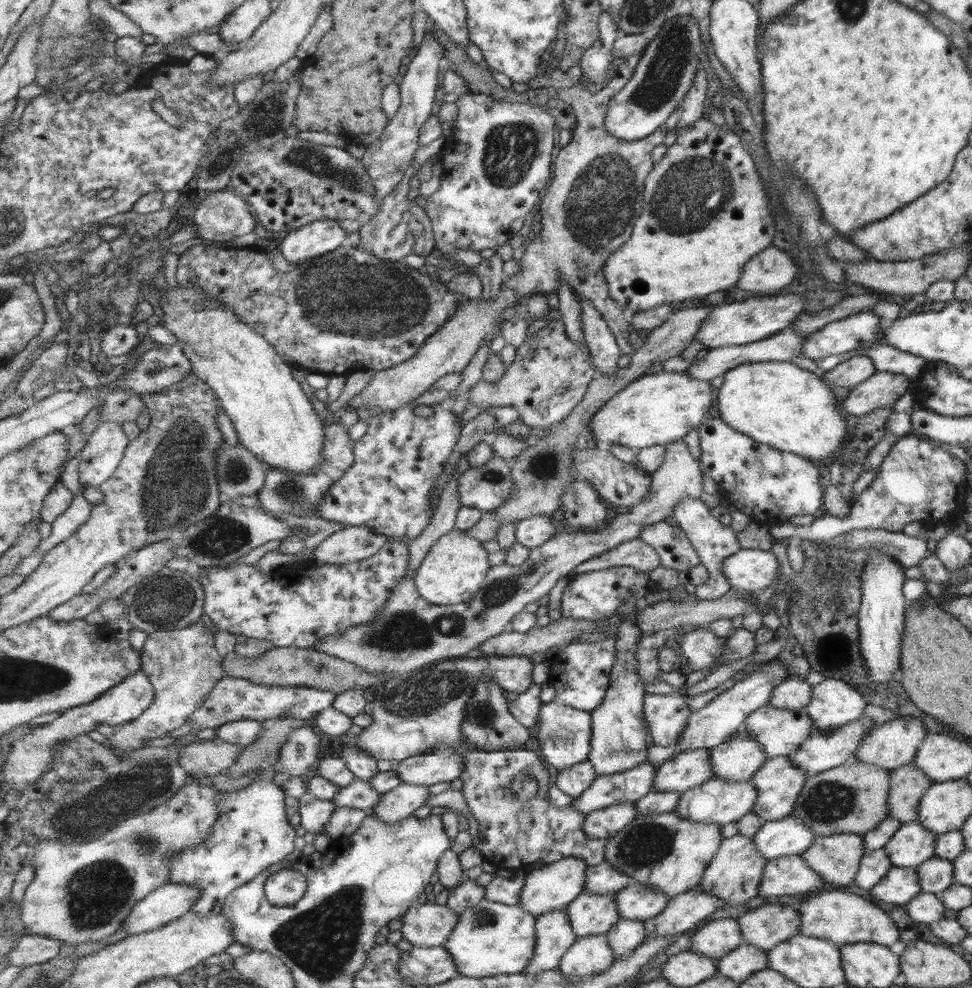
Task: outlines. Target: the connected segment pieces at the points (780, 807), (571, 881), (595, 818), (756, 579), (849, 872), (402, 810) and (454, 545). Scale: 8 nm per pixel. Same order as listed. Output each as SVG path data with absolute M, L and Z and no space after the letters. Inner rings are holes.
M787 755L767 757L762 764L762 768L749 780L749 783L755 786L756 792L754 806L751 806L751 813L757 815L763 822L779 820L789 815L807 777L809 776L803 770L794 768L791 765Z
M569 857L554 863L547 863L539 869L528 870L527 884L521 892L519 905L526 911L531 911L537 918L553 910L568 908L575 898L585 893L589 868L585 859Z
M626 802L590 812L585 820L585 831L593 839L609 839L639 816L637 803Z
M740 549L727 558L722 572L731 588L740 592L758 593L773 585L778 566L776 557L770 551Z
M839 833L829 836L816 835L811 846L799 857L821 875L823 881L834 885L850 885L857 872L859 860L865 852L863 835Z
M401 783L397 788L386 792L377 806L371 808L371 814L387 823L395 823L410 817L415 810L423 808L431 798L429 785Z
M454 529L452 532L441 536L431 548L417 571L415 582L419 594L429 602L441 606L456 605L467 602L471 597L474 597L482 589L483 584L486 582L487 572L491 570L490 552L486 550L484 541L474 536L469 536L465 531Z

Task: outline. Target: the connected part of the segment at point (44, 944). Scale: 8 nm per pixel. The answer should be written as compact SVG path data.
M26 934L18 942L18 945L8 954L9 965L33 966L43 964L55 958L59 954L59 948L63 944L59 940L41 936L41 934Z

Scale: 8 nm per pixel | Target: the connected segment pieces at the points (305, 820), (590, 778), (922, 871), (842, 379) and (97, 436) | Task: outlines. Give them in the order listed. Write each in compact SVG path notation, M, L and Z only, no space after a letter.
M305 792L300 799L301 826L307 832L321 834L329 824L329 818L333 816L333 812L338 809L335 801L319 798L309 792Z
M591 761L579 762L578 765L571 766L558 774L556 785L564 793L580 797L587 788L597 780L598 773Z
M931 857L915 867L921 892L937 893L953 885L953 863L947 859Z
M853 355L840 362L829 372L819 375L830 389L842 386L852 389L874 373L873 359L867 355Z
M120 422L100 423L80 454L80 491L86 487L101 488L108 482L119 468L129 442L129 436Z

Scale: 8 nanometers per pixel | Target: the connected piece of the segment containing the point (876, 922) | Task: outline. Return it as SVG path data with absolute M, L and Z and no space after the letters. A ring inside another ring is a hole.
M849 891L811 893L803 900L799 911L799 934L831 941L837 945L856 942L872 942L889 947L899 940L900 930L878 905Z

